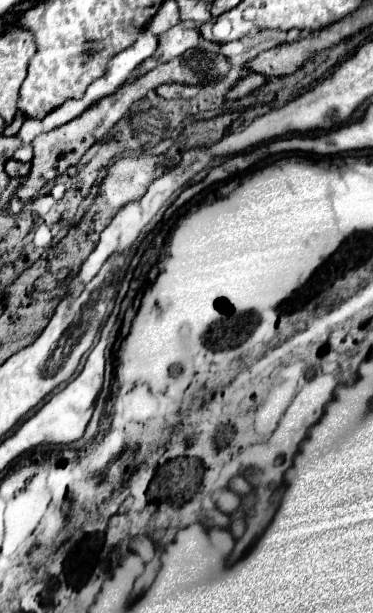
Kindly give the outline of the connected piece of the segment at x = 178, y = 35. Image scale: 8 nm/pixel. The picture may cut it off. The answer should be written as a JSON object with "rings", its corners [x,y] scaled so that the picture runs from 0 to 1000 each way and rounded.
{"rings":[[[466,42],[466,46],[445,49],[440,55],[424,59],[424,82],[402,95],[391,95],[391,101],[381,101],[381,108],[370,108],[370,114],[359,117],[359,127],[386,124],[424,104],[440,104],[440,101],[456,101],[461,95],[488,91],[499,82],[525,78],[531,69],[536,69],[536,55],[531,55],[531,46],[520,46],[520,42],[509,42],[499,49],[488,49],[483,42]]]}

